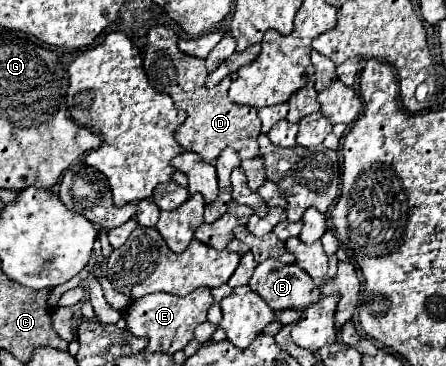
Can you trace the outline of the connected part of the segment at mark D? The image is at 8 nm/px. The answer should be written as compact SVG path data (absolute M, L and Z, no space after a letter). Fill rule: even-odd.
M155 26L147 34L147 46L143 54L143 70L151 86L159 92L169 94L175 100L175 106L187 112L187 120L175 132L177 142L185 150L197 152L209 164L215 164L215 158L219 158L221 150L225 146L231 146L241 158L241 168L249 178L249 188L257 190L259 186L263 186L263 180L267 180L263 160L259 160L261 154L259 154L257 138L261 134L261 122L257 110L251 106L239 106L229 100L227 90L231 82L237 78L235 74L227 76L215 88L205 88L205 80L207 80L205 60L181 54L181 50L177 48L177 40L179 38L173 30L165 26Z

